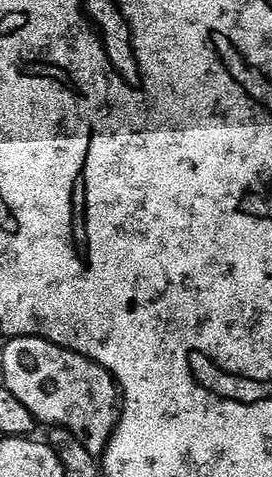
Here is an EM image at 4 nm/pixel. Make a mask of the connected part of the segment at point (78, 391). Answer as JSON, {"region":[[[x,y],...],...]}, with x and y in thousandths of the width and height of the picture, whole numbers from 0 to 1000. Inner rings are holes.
{"region":[[[136,706],[136,845],[85,845],[85,853],[154,893],[232,897],[276,912],[335,954],[368,962],[430,899],[438,818],[415,788],[364,761]]]}

